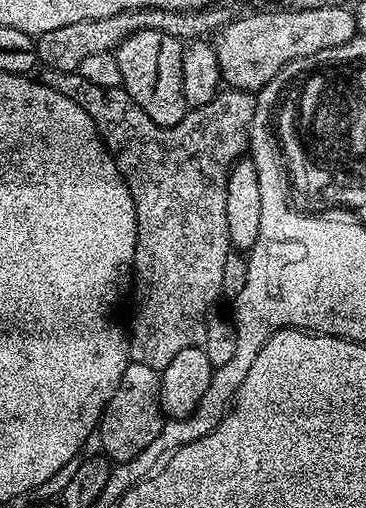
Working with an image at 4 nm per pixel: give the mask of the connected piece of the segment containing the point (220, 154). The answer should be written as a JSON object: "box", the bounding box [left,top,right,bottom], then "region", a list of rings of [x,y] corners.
{"box":[38,67,256,370],"region":[[[41,67],[39,72],[38,79],[40,83],[50,86],[50,90],[58,90],[62,94],[66,94],[71,100],[78,102],[78,106],[82,106],[82,110],[86,110],[86,114],[90,114],[90,118],[100,135],[100,141],[108,147],[108,153],[114,158],[114,162],[130,190],[134,210],[136,211],[136,259],[134,261],[136,313],[132,316],[132,328],[130,324],[130,356],[135,363],[163,370],[166,366],[170,366],[170,362],[174,362],[174,354],[178,354],[187,348],[198,348],[203,345],[210,313],[213,311],[213,309],[211,310],[212,303],[221,299],[222,269],[226,266],[226,258],[232,248],[230,230],[226,226],[226,182],[228,181],[228,172],[232,169],[233,164],[249,151],[252,119],[256,109],[256,96],[253,93],[239,90],[221,90],[217,92],[215,98],[210,102],[206,102],[206,106],[189,108],[182,118],[182,122],[178,122],[169,128],[159,128],[150,118],[150,114],[146,114],[146,110],[142,110],[142,106],[134,103],[130,98],[130,94],[124,92],[123,87],[107,88],[106,86],[98,86],[94,82],[90,82],[90,78],[86,78],[78,70],[67,72],[66,70]]]}

